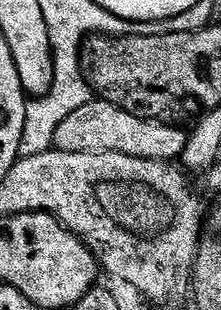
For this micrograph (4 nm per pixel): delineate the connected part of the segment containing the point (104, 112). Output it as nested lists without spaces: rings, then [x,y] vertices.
[[[93,100],[82,104],[78,112],[62,120],[58,132],[54,134],[52,144],[55,149],[62,152],[90,152],[91,154],[122,152],[126,156],[172,162],[183,155],[189,135],[187,129],[179,130],[172,125],[176,124],[154,118],[139,118],[109,102]]]

